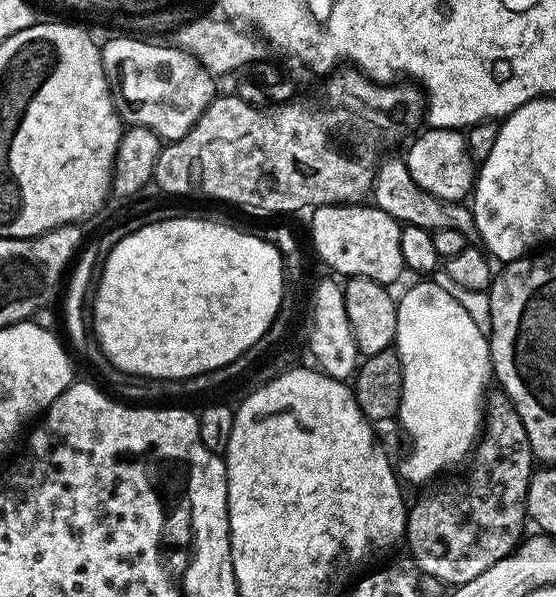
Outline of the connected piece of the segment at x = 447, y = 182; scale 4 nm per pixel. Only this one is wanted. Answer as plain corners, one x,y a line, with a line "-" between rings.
429,127
410,145
409,152
404,152
403,158
419,189
452,203
470,198
475,182
475,160
469,152
469,140
461,131

